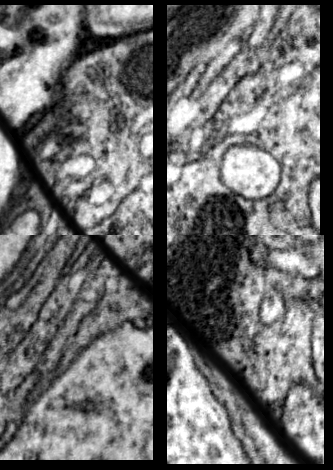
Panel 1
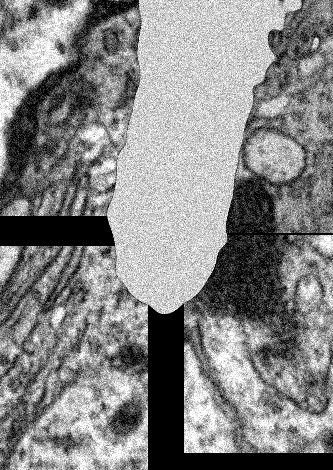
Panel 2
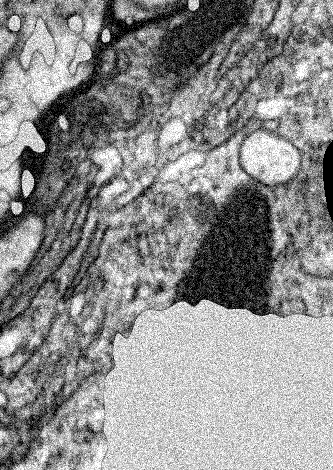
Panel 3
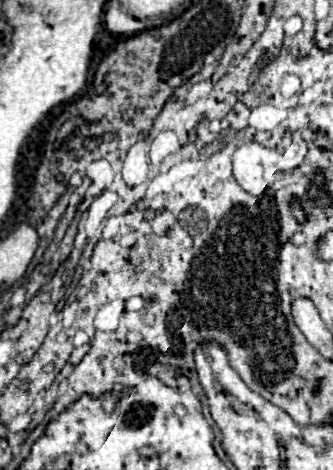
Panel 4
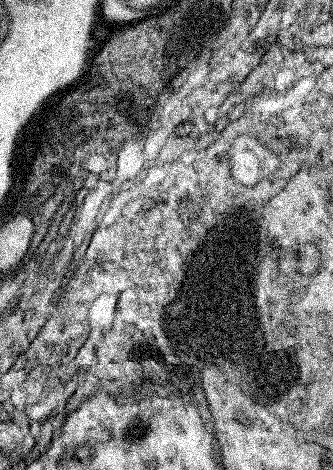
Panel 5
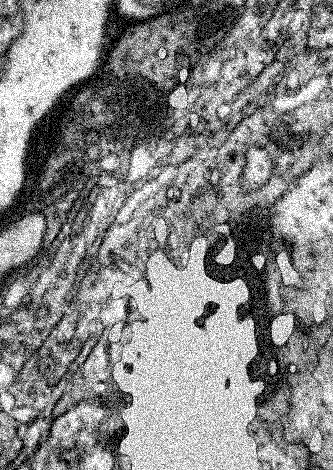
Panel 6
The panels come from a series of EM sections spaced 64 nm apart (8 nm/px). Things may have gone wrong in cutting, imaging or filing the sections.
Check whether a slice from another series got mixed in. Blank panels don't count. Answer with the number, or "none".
none

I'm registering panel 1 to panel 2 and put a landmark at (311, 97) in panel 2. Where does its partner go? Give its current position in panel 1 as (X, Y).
(288, 110)

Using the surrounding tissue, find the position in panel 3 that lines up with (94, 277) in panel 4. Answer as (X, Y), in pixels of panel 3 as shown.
(102, 265)

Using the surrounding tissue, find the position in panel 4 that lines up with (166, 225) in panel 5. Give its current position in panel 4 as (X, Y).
(171, 235)

